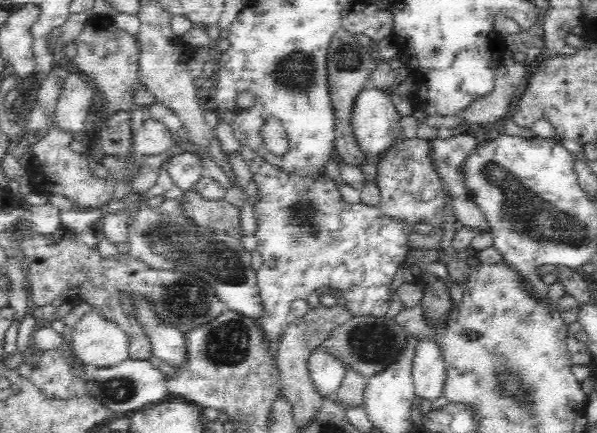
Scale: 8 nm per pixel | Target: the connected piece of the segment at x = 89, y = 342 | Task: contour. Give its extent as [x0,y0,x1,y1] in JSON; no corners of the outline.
[72,311,129,367]

